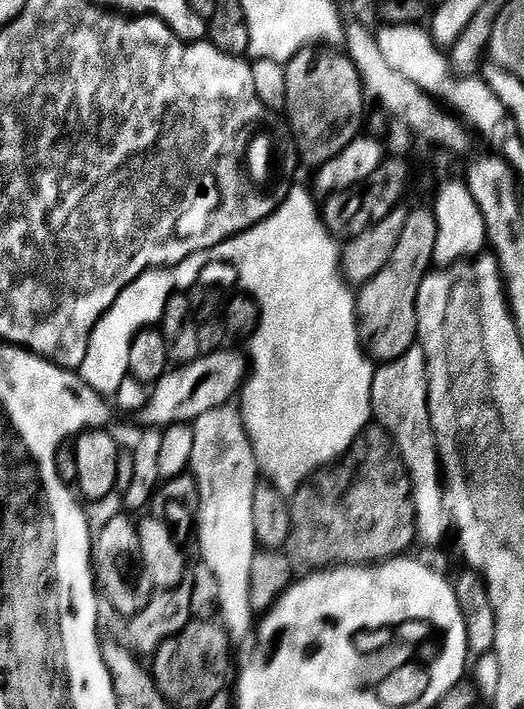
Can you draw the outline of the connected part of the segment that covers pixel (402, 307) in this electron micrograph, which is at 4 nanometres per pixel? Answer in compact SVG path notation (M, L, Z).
M427 207L416 208L404 216L402 234L384 270L359 289L356 315L360 325L360 342L373 361L397 360L417 343L418 314L416 299L424 277L433 267L434 246L438 238L435 214Z

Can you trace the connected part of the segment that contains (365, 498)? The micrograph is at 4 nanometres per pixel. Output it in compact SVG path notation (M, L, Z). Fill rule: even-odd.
M369 426L360 435L351 448L345 451L344 455L335 462L329 463L327 468L321 468L315 476L305 480L301 488L296 491L296 495L291 497L290 509L292 517L291 539L296 542L296 548L300 551L300 556L311 567L316 570L325 568L342 568L345 566L371 566L393 558L400 558L411 544L417 543L416 538L416 507L412 501L412 482L408 479L408 469L405 468L403 460L400 459L399 452L392 442L392 437L379 426Z

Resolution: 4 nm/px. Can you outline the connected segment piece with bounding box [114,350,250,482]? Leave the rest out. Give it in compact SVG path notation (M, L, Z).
M243 351L205 352L194 362L181 364L165 372L162 379L157 380L151 389L152 397L148 400L147 387L139 380L129 376L114 393L119 408L124 412L140 412L141 425L145 429L159 429L167 432L180 432L184 440L172 440L172 448L176 448L176 460L164 460L164 468L158 468L163 481L170 482L183 475L191 465L194 448L194 436L191 424L206 410L223 408L229 403L232 395L241 391L250 372L250 360Z

